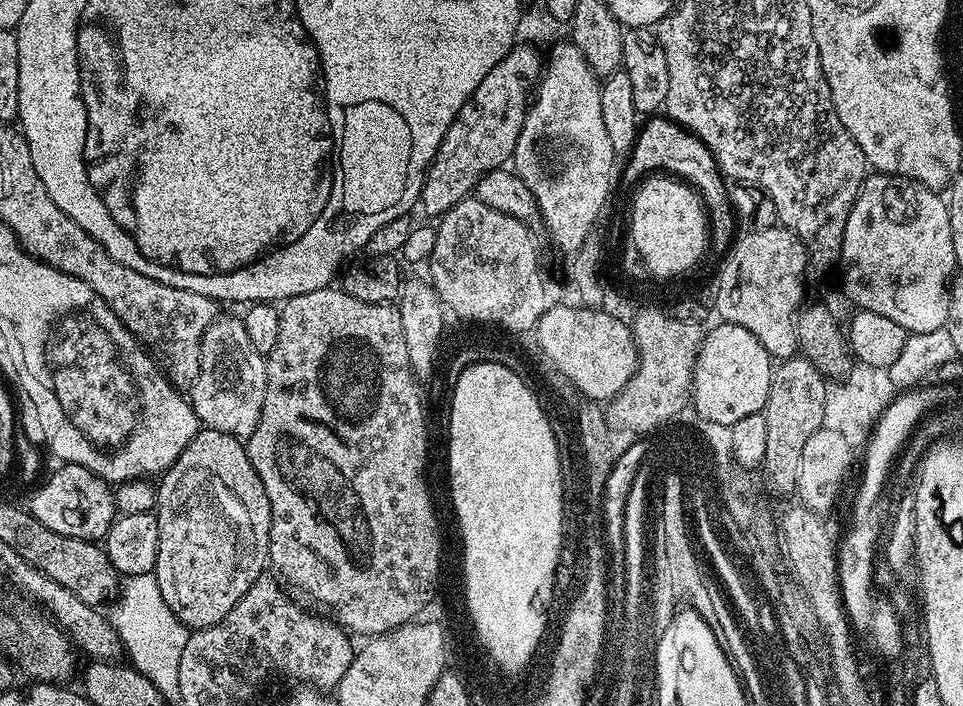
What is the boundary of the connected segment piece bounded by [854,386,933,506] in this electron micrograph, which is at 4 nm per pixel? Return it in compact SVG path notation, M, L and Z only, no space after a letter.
M917 386L901 391L895 400L892 400L880 417L877 418L876 426L869 437L867 447L863 450L862 462L864 469L860 472L860 483L854 494L864 494L868 504L881 506L882 496L880 491L884 483L890 480L890 473L897 457L903 451L905 444L911 438L911 434L925 420L930 408L933 392L926 386Z

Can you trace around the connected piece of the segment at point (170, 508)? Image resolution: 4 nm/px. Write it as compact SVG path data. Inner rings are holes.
M202 428L158 480L155 578L166 606L190 630L222 622L269 567L270 500L239 437Z

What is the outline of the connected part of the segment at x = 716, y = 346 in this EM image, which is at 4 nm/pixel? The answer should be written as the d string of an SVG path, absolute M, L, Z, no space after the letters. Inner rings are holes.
M723 322L717 325L709 332L707 329L700 341L700 355L696 357L696 369L692 371L690 404L699 419L731 429L738 418L764 411L774 360L762 342L745 327Z

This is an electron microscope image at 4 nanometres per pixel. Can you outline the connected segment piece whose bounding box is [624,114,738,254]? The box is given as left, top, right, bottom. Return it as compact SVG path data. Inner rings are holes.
M656 114L643 121L636 133L636 141L626 157L628 165L624 168L624 180L631 186L641 183L649 174L671 174L687 182L698 193L706 213L706 224L710 229L710 248L724 254L733 246L738 236L736 211L732 209L732 199L728 193L730 187L720 167L717 166L712 151L700 141L693 132L688 131L675 120Z

